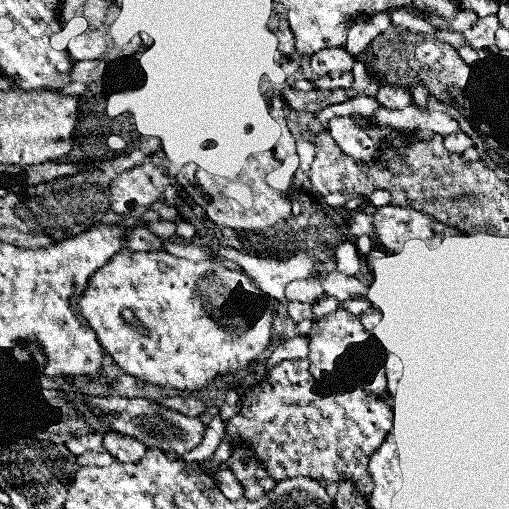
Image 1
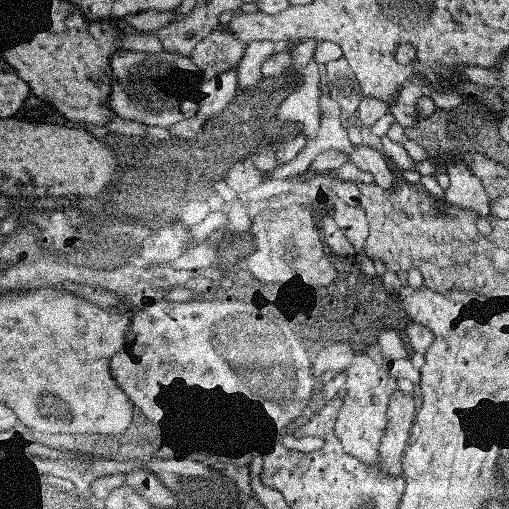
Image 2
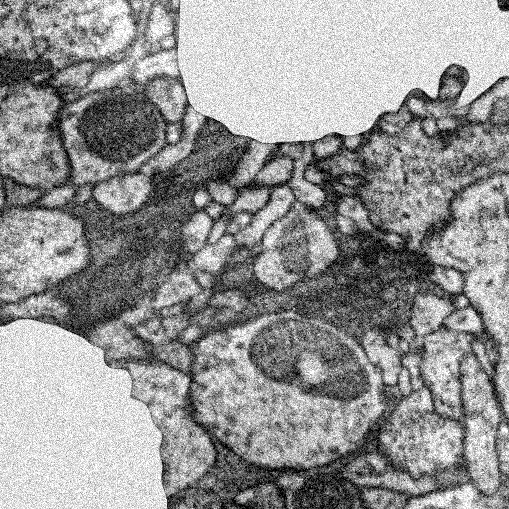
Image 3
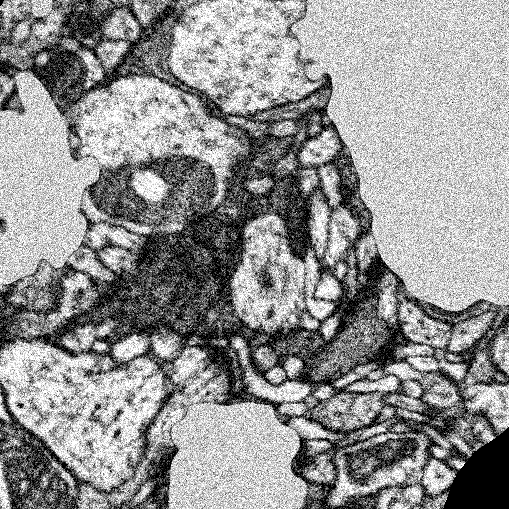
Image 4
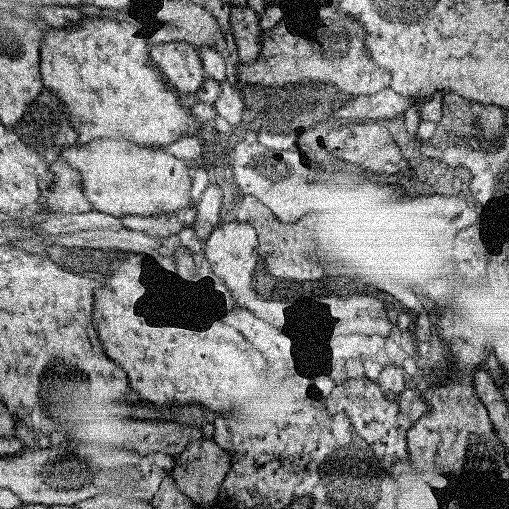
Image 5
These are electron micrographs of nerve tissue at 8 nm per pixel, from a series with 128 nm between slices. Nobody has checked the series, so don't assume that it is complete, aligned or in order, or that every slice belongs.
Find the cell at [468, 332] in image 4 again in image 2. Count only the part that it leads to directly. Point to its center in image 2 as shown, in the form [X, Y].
[469, 22]

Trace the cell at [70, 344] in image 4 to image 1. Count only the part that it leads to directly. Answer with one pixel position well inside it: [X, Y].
[343, 288]

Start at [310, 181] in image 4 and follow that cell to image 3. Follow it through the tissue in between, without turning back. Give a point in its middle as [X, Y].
[211, 259]

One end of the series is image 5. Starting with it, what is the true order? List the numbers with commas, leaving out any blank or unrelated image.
5, 1, 2, 3, 4

